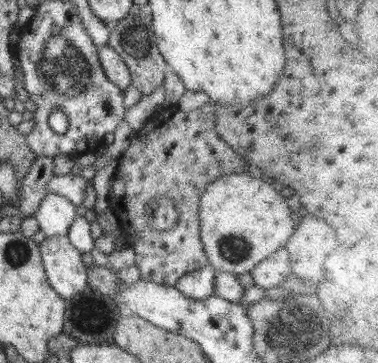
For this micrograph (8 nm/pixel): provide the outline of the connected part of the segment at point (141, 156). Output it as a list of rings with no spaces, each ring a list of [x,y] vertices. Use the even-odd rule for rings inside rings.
[[[209,101],[193,111],[177,108],[156,111],[149,117],[142,129],[132,131],[129,136],[128,149],[119,157],[119,167],[117,167],[112,185],[111,205],[119,219],[118,225],[122,230],[126,245],[130,245],[136,252],[135,265],[139,268],[141,279],[144,281],[175,286],[187,273],[206,267],[209,262],[203,249],[201,234],[199,234],[201,233],[199,199],[205,187],[213,183],[217,177],[229,173],[247,172],[249,161],[237,152],[233,153],[233,148],[215,131],[215,107],[216,103]],[[157,195],[169,197],[175,203],[175,207],[179,209],[177,224],[165,231],[151,231],[149,220],[145,219],[145,203]]]

